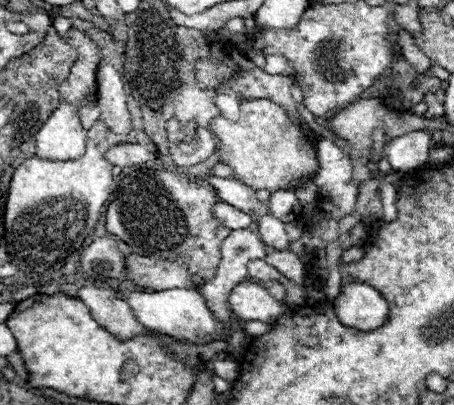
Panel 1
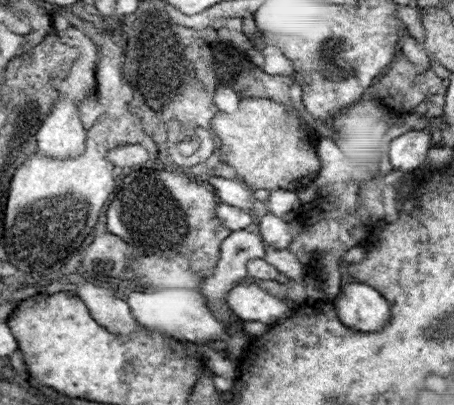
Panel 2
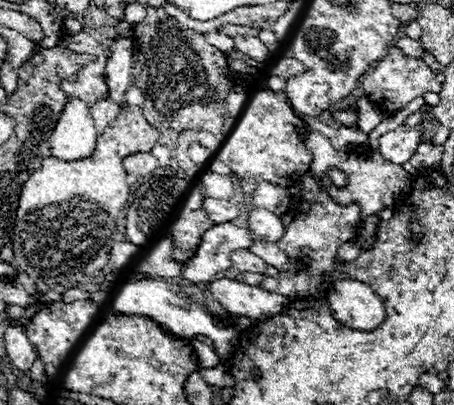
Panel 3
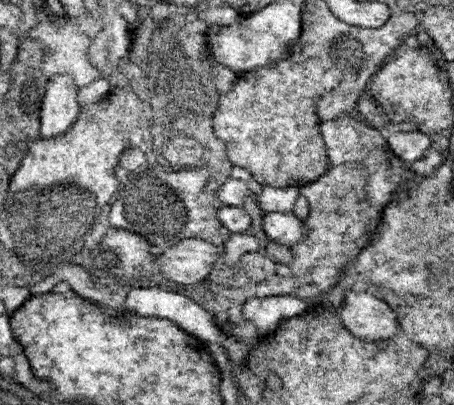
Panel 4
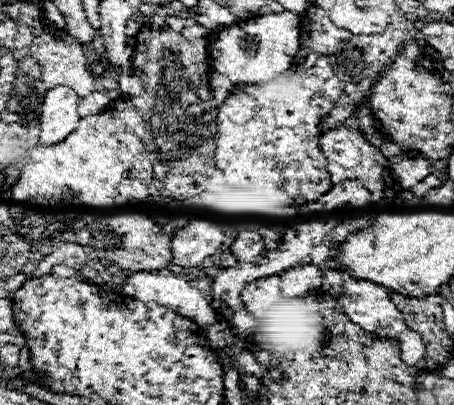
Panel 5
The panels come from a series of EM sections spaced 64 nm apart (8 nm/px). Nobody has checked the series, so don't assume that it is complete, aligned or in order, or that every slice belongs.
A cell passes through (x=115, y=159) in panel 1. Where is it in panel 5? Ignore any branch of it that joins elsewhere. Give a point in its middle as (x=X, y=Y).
(x=134, y=188)

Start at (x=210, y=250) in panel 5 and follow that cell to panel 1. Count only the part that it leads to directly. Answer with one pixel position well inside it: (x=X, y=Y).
(x=155, y=276)

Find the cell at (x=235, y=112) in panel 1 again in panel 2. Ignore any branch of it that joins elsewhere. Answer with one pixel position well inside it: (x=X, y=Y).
(x=227, y=102)

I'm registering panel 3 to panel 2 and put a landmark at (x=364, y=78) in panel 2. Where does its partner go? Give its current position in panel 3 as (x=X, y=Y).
(x=353, y=72)

